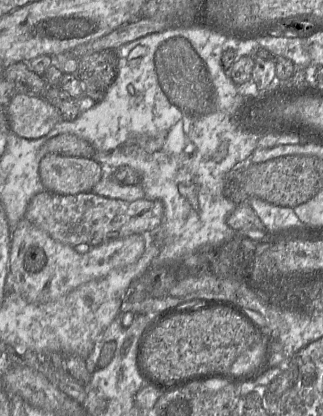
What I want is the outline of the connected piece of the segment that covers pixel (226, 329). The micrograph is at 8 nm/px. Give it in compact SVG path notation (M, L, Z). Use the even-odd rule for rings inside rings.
M211 307L164 320L144 333L139 353L144 367L153 377L163 382L176 382L218 372L254 375L270 364L271 345L234 311L226 307Z

